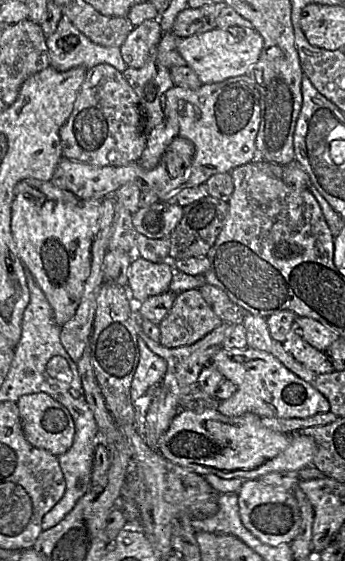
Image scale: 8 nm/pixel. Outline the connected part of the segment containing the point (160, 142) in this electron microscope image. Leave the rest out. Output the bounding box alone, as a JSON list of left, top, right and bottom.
[139,74,261,186]

